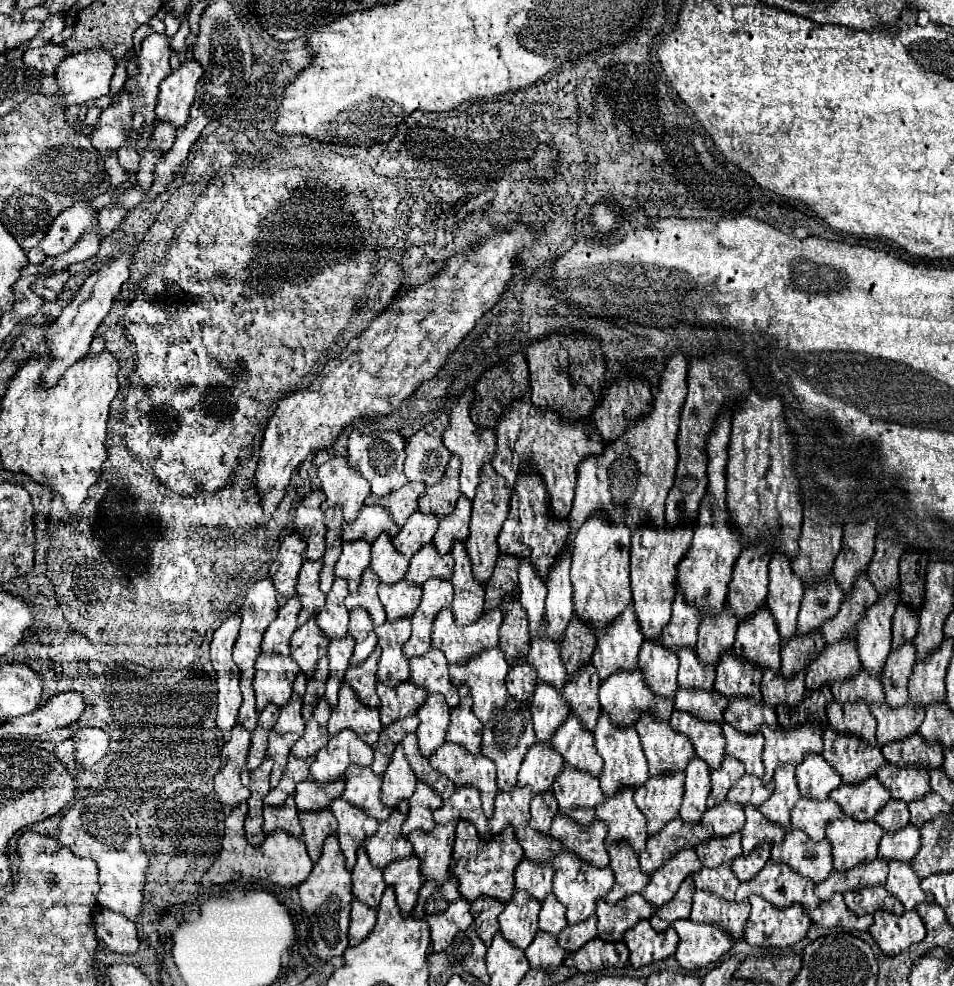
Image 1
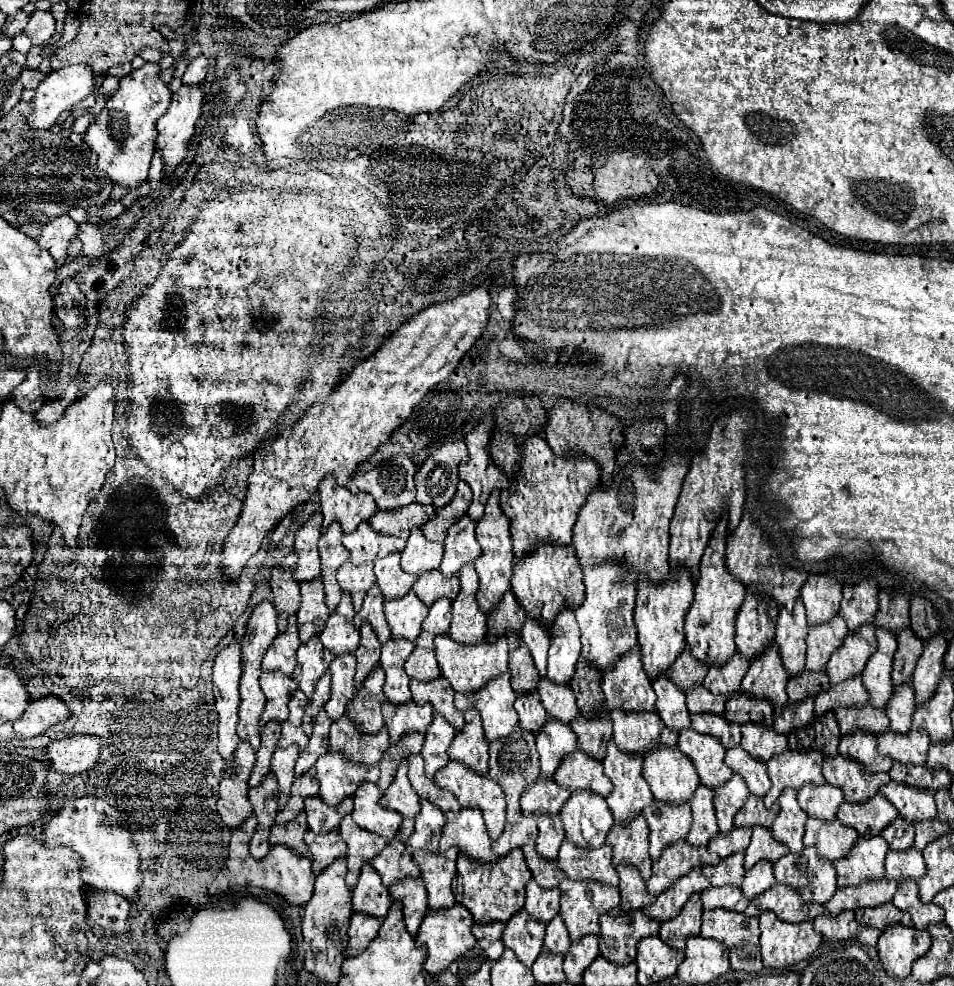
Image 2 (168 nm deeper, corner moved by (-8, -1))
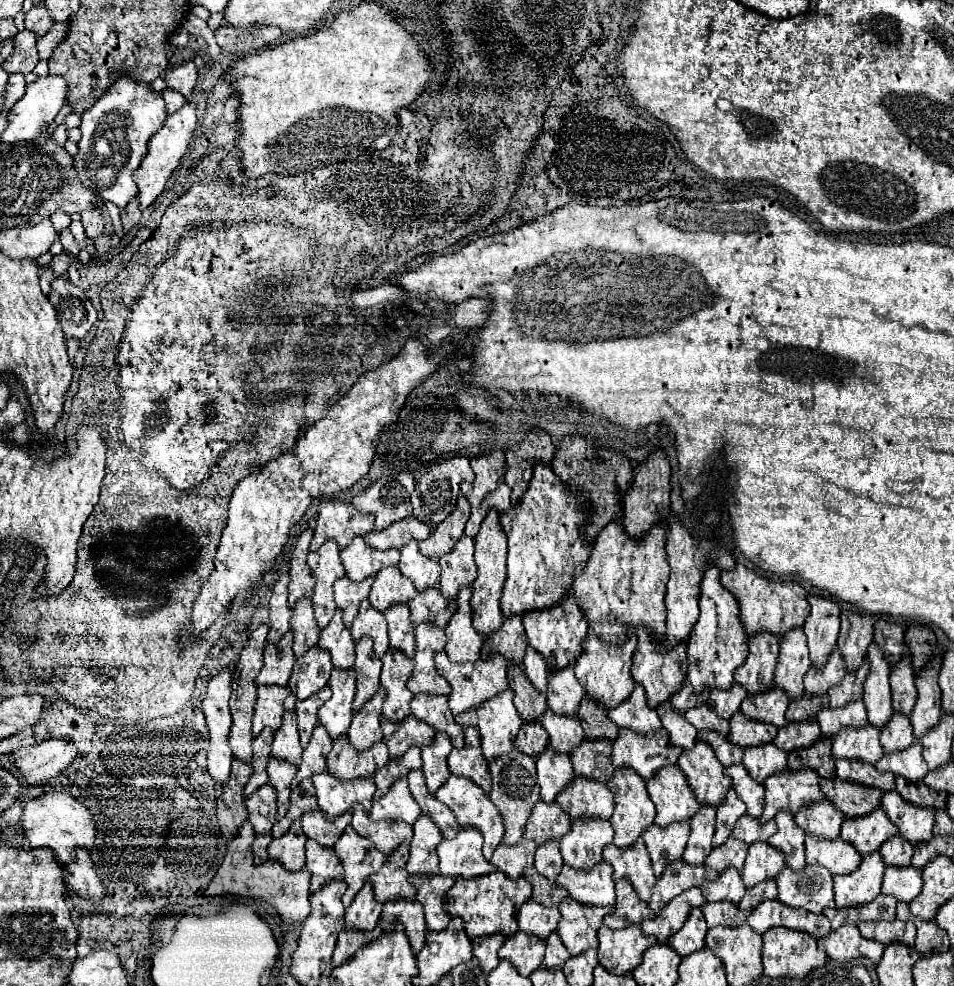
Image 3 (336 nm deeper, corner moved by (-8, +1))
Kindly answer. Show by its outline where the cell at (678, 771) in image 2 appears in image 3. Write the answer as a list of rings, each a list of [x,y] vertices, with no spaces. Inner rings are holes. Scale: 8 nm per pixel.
[[[677,764],[657,770],[653,778],[647,780],[647,790],[657,808],[655,822],[659,826],[687,820],[699,808],[699,802],[691,794],[693,790],[685,774],[681,774],[681,768]]]

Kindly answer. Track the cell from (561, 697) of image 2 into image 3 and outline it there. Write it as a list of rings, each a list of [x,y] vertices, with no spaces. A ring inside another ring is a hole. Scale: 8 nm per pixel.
[[[545,710],[545,714],[541,716],[541,724],[549,734],[549,744],[557,750],[557,752],[571,752],[577,742],[581,742],[585,738],[581,722],[577,716],[561,716],[561,714],[553,714],[553,710]]]

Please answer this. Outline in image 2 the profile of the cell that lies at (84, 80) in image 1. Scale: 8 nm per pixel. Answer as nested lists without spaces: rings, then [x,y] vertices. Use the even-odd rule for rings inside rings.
[[[77,64],[77,66],[65,66],[61,70],[55,70],[55,72],[49,72],[47,78],[37,86],[35,90],[35,96],[33,100],[29,102],[31,104],[31,114],[27,116],[27,126],[33,128],[33,130],[47,130],[55,124],[55,120],[59,118],[61,112],[77,106],[81,100],[85,100],[89,94],[99,94],[95,90],[95,74],[89,66],[85,64]]]

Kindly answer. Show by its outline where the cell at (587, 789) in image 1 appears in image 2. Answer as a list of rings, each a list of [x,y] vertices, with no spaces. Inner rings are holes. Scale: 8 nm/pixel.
[[[573,792],[561,810],[561,822],[565,828],[565,838],[579,848],[599,848],[605,844],[607,832],[613,828],[615,820],[607,808],[607,802],[601,796],[593,796],[591,792]]]

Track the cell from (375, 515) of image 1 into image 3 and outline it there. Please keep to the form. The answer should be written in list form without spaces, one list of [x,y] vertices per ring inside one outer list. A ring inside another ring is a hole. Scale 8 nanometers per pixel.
[[[357,536],[345,550],[341,550],[341,562],[347,576],[353,582],[361,582],[367,576],[375,576],[379,568],[397,564],[399,550],[373,550],[369,544],[365,544],[363,536]]]

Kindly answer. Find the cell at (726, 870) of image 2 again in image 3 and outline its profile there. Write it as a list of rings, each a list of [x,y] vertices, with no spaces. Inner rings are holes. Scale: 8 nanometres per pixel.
[[[723,870],[713,882],[705,882],[705,886],[701,886],[705,898],[709,902],[715,902],[715,900],[731,900],[735,904],[739,904],[739,900],[743,898],[745,894],[745,884],[739,876],[739,870]]]

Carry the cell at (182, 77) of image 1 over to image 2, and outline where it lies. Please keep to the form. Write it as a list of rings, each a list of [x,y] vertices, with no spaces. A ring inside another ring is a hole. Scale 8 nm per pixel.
[[[181,86],[173,96],[169,110],[157,120],[157,138],[155,138],[155,150],[159,152],[163,160],[163,176],[169,176],[187,156],[189,142],[195,134],[195,122],[201,116],[201,104],[203,104],[203,92],[199,86]]]

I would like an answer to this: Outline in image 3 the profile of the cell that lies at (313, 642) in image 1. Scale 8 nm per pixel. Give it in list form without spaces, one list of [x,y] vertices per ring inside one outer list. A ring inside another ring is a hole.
[[[315,646],[313,650],[307,650],[307,654],[297,656],[287,686],[297,694],[299,700],[305,700],[329,682],[331,670],[333,664],[329,652]]]

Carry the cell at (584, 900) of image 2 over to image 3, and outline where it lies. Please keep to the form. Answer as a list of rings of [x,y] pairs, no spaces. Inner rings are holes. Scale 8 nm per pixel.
[[[565,898],[559,906],[561,920],[557,934],[567,950],[575,956],[589,948],[597,948],[597,930],[605,914],[613,914],[613,906],[581,906],[573,898]]]

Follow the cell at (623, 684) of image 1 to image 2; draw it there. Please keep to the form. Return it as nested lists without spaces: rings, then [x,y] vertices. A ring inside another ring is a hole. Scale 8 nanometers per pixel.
[[[617,710],[617,712],[611,712],[611,720],[613,720],[613,742],[625,754],[645,756],[653,748],[659,748],[655,744],[665,744],[669,748],[677,748],[679,734],[669,732],[669,728],[665,728],[665,724],[661,724],[661,718],[655,712],[621,712],[621,710]]]

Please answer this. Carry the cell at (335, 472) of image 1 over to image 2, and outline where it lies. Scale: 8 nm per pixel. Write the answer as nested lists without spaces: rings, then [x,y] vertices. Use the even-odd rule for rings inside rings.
[[[332,474],[327,475],[319,484],[319,504],[323,514],[323,532],[331,522],[339,522],[343,532],[353,532],[361,522],[369,520],[377,508],[373,496],[353,494],[343,486],[335,486]]]

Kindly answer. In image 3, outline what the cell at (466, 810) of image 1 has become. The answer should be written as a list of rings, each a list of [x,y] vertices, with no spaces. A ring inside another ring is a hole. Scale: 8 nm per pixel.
[[[461,826],[455,838],[441,840],[441,844],[437,846],[441,874],[473,878],[497,870],[483,856],[481,846],[483,846],[481,834],[477,834],[477,830],[465,830],[465,826]]]

